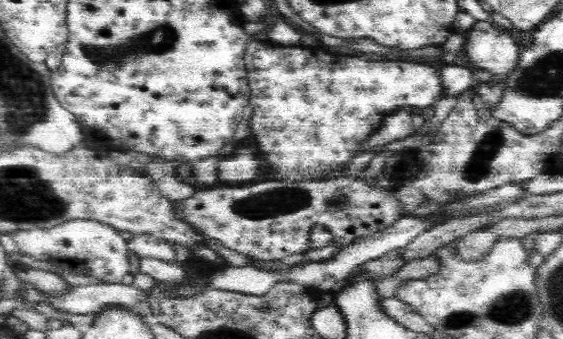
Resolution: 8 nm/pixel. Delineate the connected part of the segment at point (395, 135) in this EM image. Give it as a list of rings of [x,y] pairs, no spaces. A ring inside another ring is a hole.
[[[401,108],[398,112],[386,117],[379,131],[368,138],[368,141],[362,142],[360,151],[377,149],[382,145],[388,145],[388,143],[404,140],[416,134],[424,123],[426,121],[422,116],[410,114],[410,108]]]

